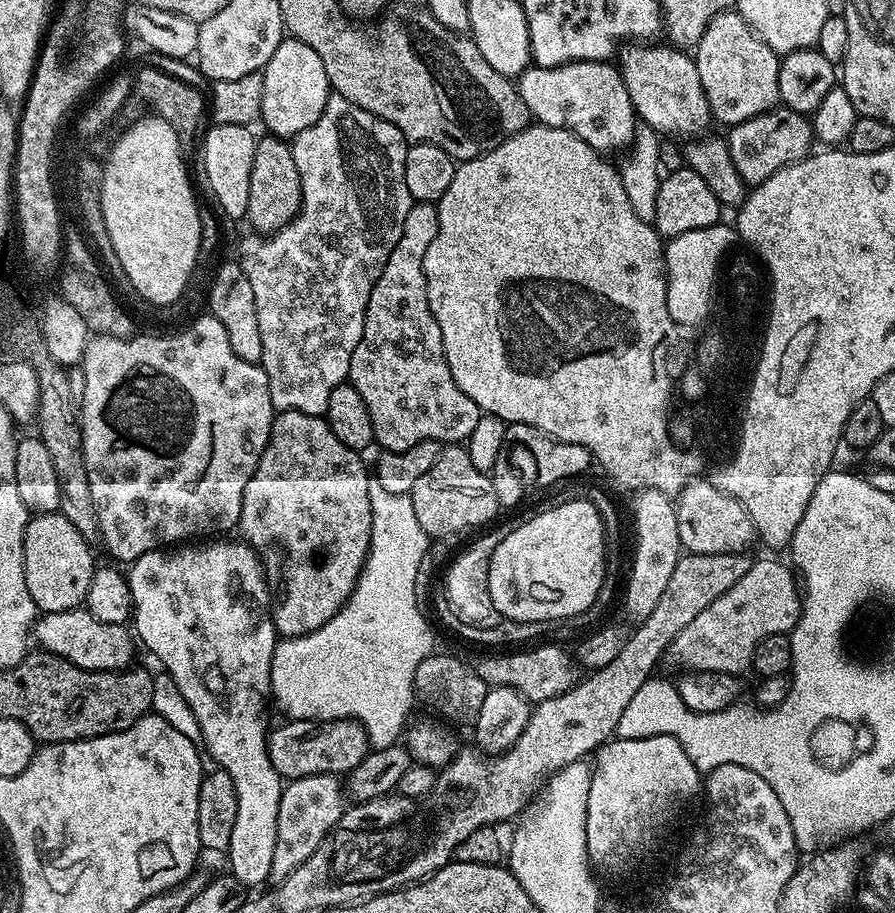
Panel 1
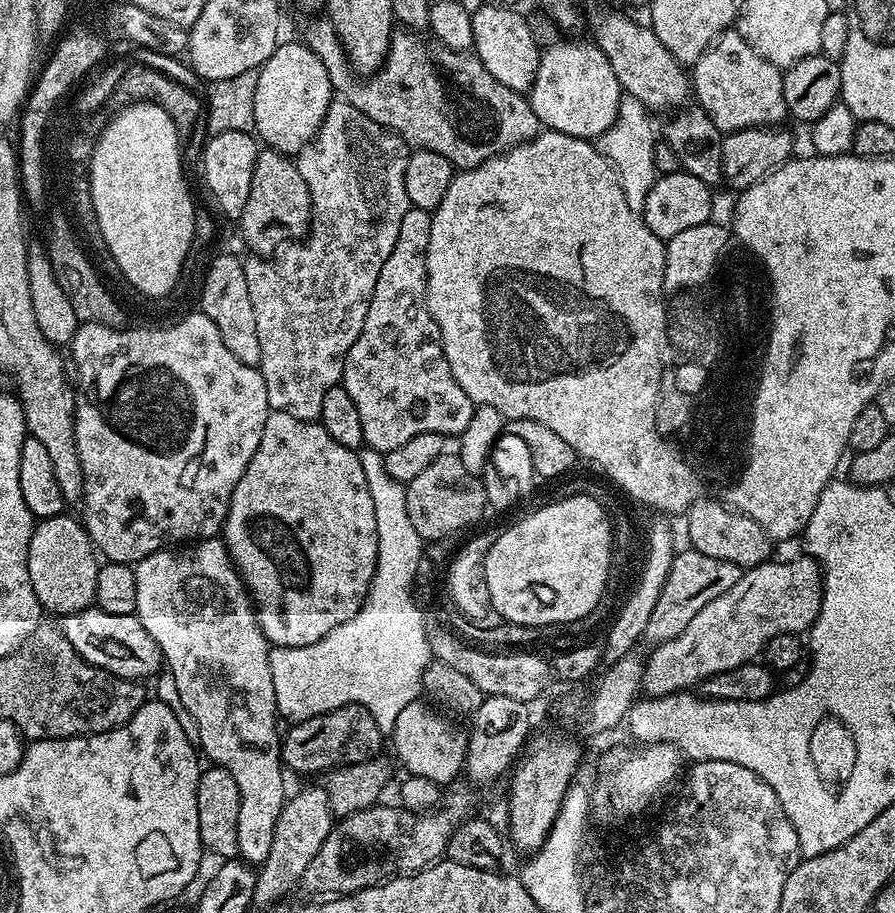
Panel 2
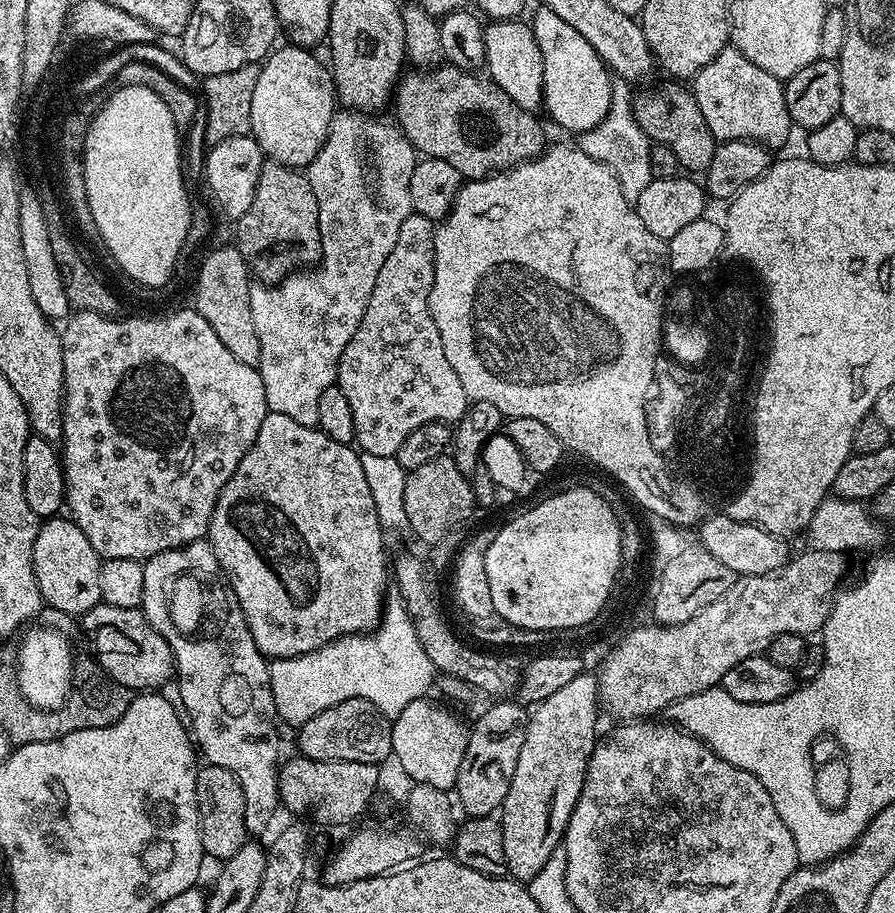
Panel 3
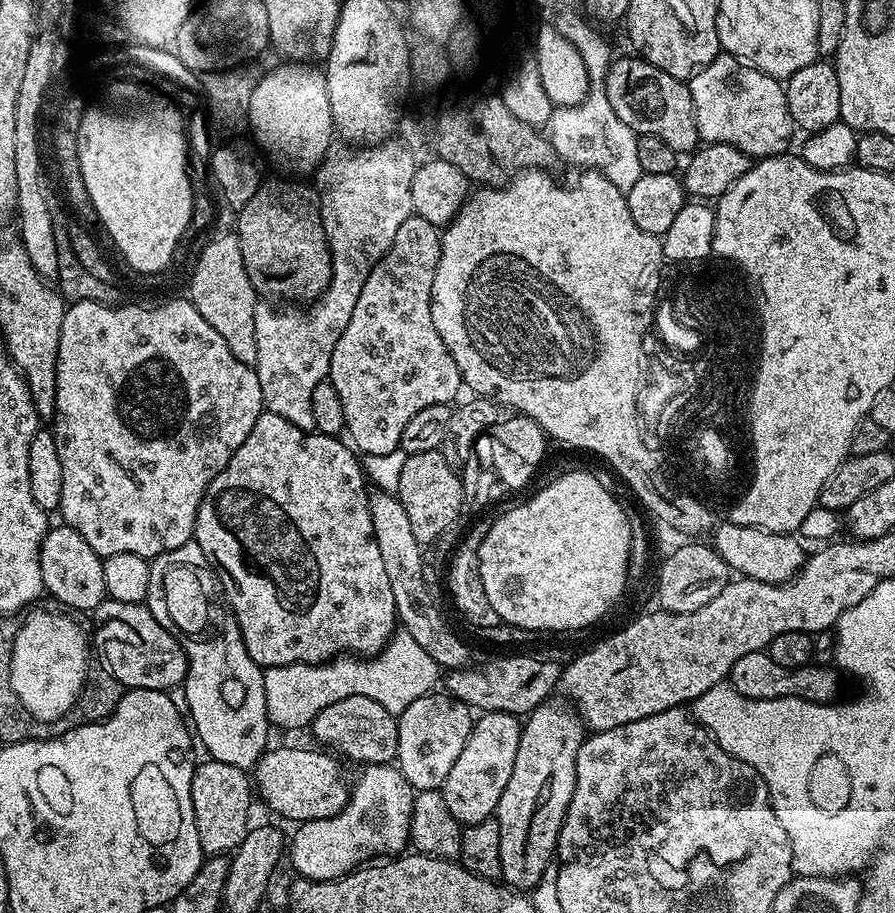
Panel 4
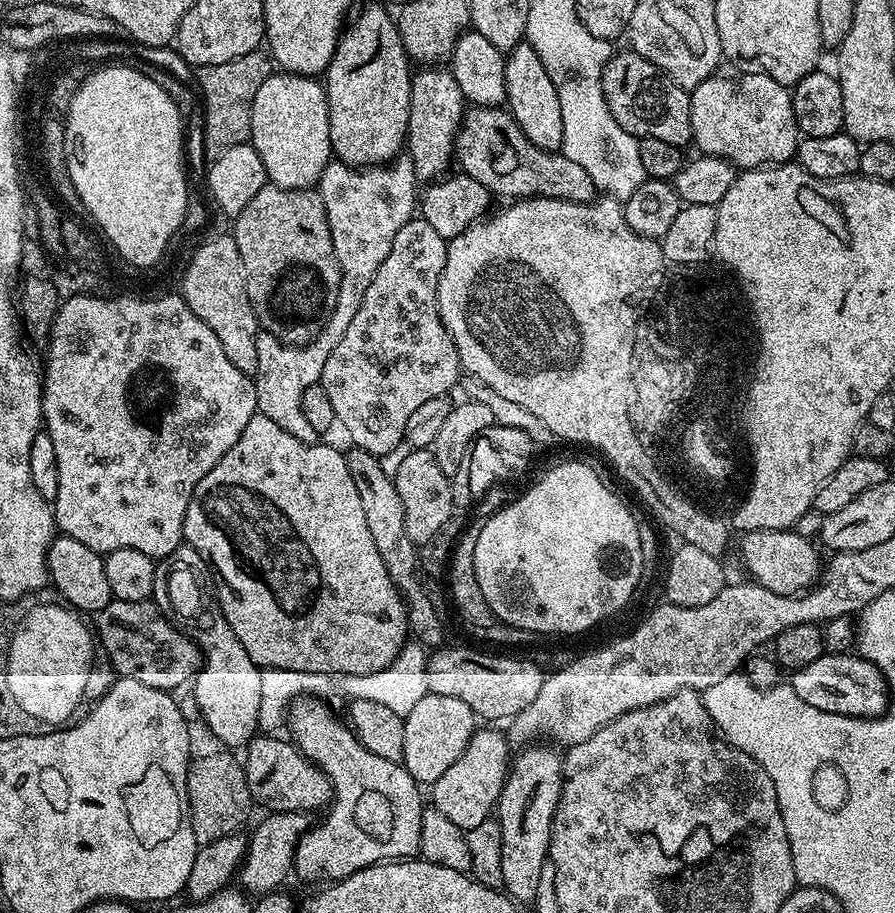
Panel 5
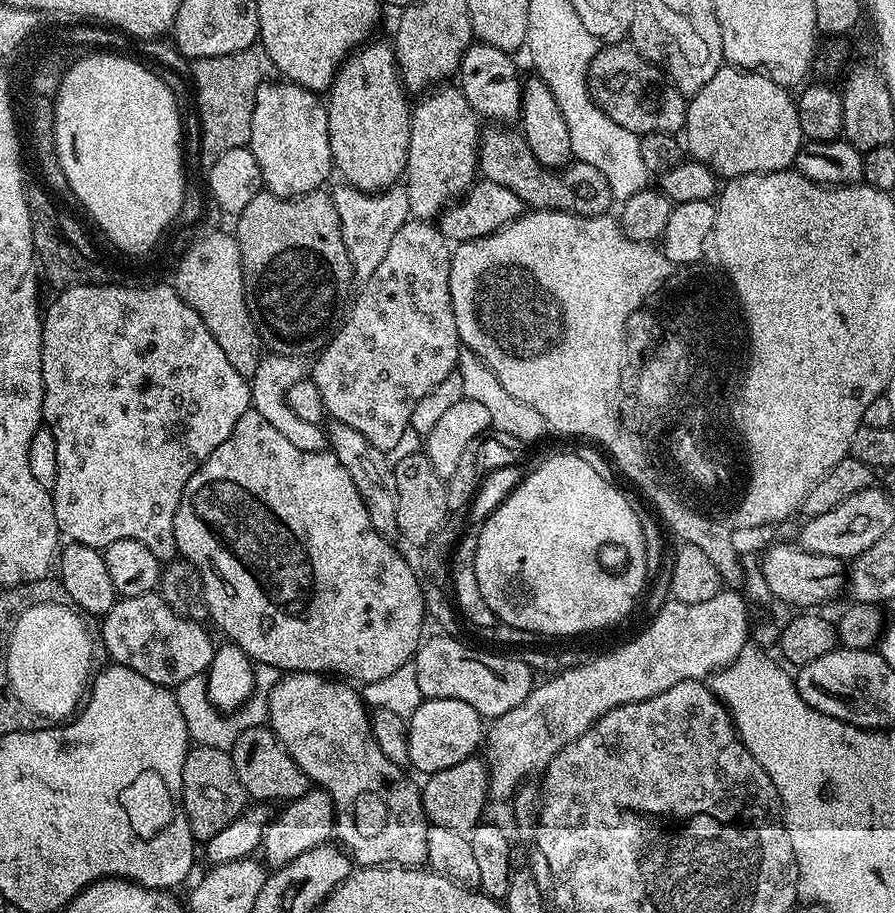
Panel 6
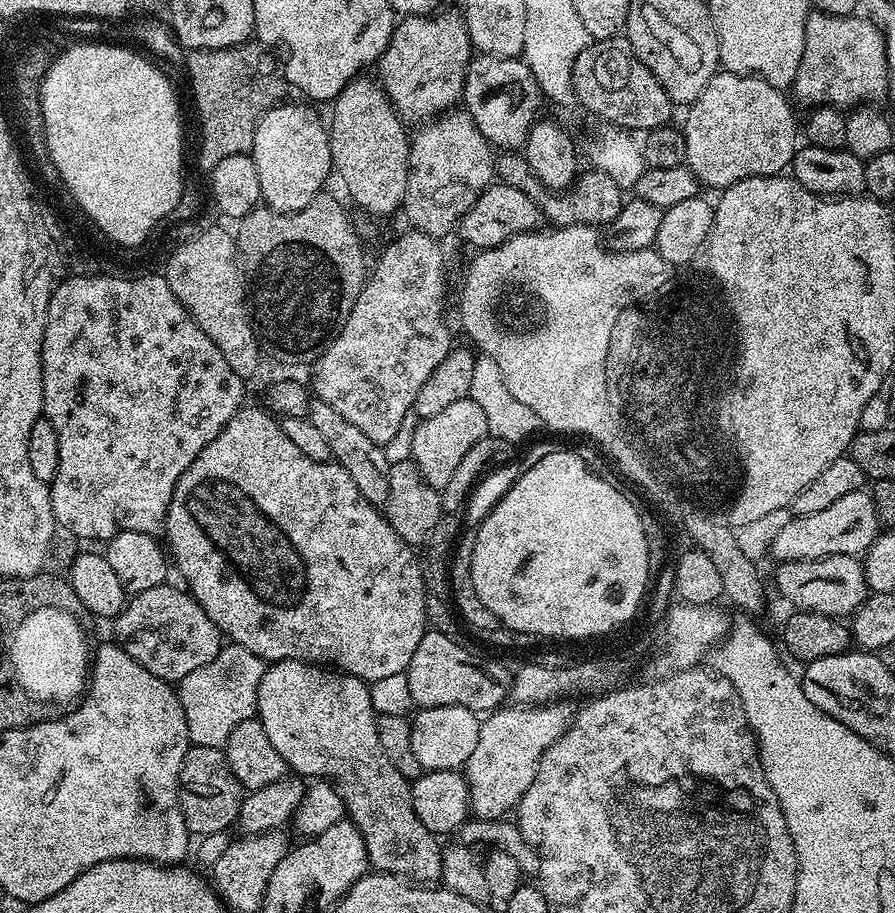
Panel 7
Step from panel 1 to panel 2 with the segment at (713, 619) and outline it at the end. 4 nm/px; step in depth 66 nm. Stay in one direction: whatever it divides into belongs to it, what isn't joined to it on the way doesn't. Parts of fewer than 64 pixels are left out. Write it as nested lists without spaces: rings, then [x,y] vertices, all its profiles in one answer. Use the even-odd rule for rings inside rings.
[[[801,554],[797,560],[788,560],[785,564],[772,563],[773,562],[765,562],[753,568],[741,571],[738,582],[734,582],[734,586],[730,586],[730,590],[726,590],[726,594],[718,594],[718,598],[714,598],[714,602],[709,602],[704,609],[698,610],[698,615],[692,619],[690,626],[686,626],[686,630],[682,630],[682,634],[678,634],[666,642],[655,645],[655,647],[651,649],[652,653],[646,656],[646,671],[642,685],[643,691],[647,693],[648,696],[669,696],[671,692],[695,689],[701,680],[708,680],[714,674],[722,674],[722,670],[734,670],[734,666],[753,663],[753,661],[763,653],[766,642],[770,642],[770,638],[774,638],[778,634],[790,634],[791,632],[797,634],[807,633],[808,629],[811,628],[814,621],[818,618],[822,594],[824,593],[824,577],[821,573],[819,563],[807,554]]]

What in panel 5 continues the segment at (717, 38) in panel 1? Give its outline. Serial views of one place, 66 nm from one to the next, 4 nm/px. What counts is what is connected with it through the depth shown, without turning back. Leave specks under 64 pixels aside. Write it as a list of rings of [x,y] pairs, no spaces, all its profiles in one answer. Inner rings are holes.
[[[725,66],[717,67],[715,72],[711,72],[708,77],[703,80],[697,88],[691,89],[691,102],[692,102],[692,139],[693,145],[700,147],[699,151],[706,156],[717,156],[723,160],[728,160],[731,164],[736,165],[740,170],[751,170],[753,168],[763,168],[765,166],[775,166],[777,164],[789,163],[796,155],[796,145],[802,139],[800,127],[796,125],[794,118],[794,106],[792,105],[792,93],[787,87],[778,82],[774,82],[774,78],[770,78],[764,72],[750,72],[740,66],[728,66],[732,68],[724,68]]]

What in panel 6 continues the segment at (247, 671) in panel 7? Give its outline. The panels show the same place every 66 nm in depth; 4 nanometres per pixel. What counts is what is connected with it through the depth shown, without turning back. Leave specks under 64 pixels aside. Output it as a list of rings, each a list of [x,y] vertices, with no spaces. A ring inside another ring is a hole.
[[[256,664],[255,669],[254,682],[256,685],[252,687],[252,697],[244,703],[241,708],[227,714],[221,712],[208,696],[208,682],[204,676],[186,678],[186,682],[175,685],[174,691],[176,701],[178,702],[178,710],[182,710],[182,718],[186,718],[186,730],[188,731],[189,737],[191,737],[199,747],[230,750],[236,744],[236,739],[241,736],[247,728],[259,728],[268,724],[268,696],[271,695],[276,684],[279,683],[282,673],[280,669],[270,666],[269,664]]]

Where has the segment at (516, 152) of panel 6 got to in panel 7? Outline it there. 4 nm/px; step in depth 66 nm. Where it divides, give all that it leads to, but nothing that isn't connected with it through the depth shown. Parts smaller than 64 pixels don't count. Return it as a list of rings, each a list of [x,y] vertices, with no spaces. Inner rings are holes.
[[[504,154],[498,160],[498,176],[503,183],[514,186],[530,198],[534,198],[536,205],[544,212],[544,217],[553,225],[565,228],[581,224],[591,228],[603,229],[605,226],[611,226],[614,218],[623,210],[626,203],[626,192],[610,178],[610,174],[598,172],[595,170],[584,170],[577,175],[576,181],[569,188],[563,190],[553,190],[544,187],[543,182],[533,173],[528,163],[520,154]],[[588,171],[588,172],[587,172]]]

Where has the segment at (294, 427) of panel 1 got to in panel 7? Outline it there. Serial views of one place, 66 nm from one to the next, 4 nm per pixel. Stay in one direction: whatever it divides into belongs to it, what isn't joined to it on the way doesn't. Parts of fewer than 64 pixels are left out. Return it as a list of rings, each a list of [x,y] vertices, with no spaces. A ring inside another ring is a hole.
[[[241,406],[234,418],[230,418],[230,422],[218,434],[218,438],[214,438],[214,442],[210,442],[202,450],[202,454],[198,454],[198,458],[194,458],[194,462],[190,462],[190,466],[186,466],[186,470],[182,474],[182,478],[178,478],[178,482],[174,486],[174,494],[170,498],[170,506],[168,512],[164,515],[164,531],[163,535],[168,536],[166,539],[166,548],[170,553],[171,563],[180,571],[180,576],[185,580],[187,591],[195,600],[200,603],[202,610],[206,610],[206,614],[210,614],[210,622],[214,622],[214,626],[218,626],[218,630],[231,643],[242,646],[246,650],[250,650],[250,654],[258,654],[258,658],[262,658],[266,662],[275,662],[277,660],[306,660],[309,664],[318,664],[321,666],[331,666],[333,669],[346,672],[349,676],[356,676],[365,682],[375,682],[382,678],[390,678],[390,674],[398,674],[399,672],[407,673],[410,658],[414,658],[414,650],[418,650],[418,642],[422,642],[429,622],[426,612],[427,595],[424,587],[424,579],[422,578],[422,570],[420,569],[420,557],[414,551],[413,545],[407,544],[402,538],[398,538],[398,534],[394,530],[394,526],[390,526],[387,515],[377,505],[366,502],[366,498],[362,498],[362,494],[358,490],[358,486],[354,486],[354,478],[350,478],[350,474],[346,474],[346,470],[342,465],[326,460],[315,460],[314,458],[306,458],[306,454],[302,454],[302,450],[298,450],[298,446],[294,446],[294,442],[290,442],[290,438],[286,438],[281,421],[277,419],[273,413],[260,408],[248,408],[249,406]]]

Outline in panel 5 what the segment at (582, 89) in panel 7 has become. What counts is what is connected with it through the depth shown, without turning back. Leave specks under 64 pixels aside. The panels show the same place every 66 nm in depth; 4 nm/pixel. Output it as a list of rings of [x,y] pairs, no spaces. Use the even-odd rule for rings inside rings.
[[[631,50],[615,53],[600,74],[610,112],[618,126],[636,139],[659,138],[681,148],[692,139],[691,95],[672,82],[665,72]]]

